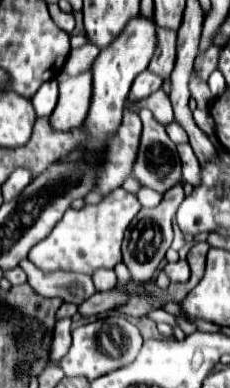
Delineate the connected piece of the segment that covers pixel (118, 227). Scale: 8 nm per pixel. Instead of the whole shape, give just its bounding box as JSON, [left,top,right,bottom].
[29,188,141,276]

